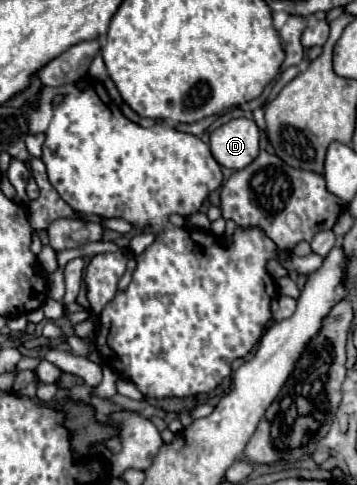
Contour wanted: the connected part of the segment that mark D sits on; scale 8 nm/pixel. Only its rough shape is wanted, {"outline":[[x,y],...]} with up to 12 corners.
{"outline":[[230,120],[210,134],[220,166],[246,168],[258,156],[254,120]]}

